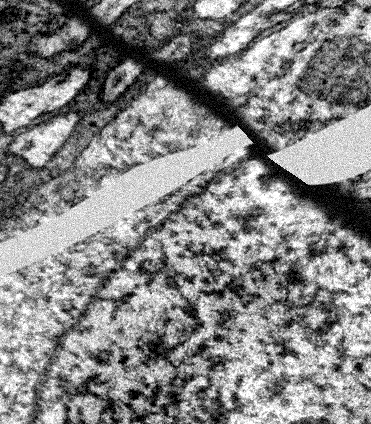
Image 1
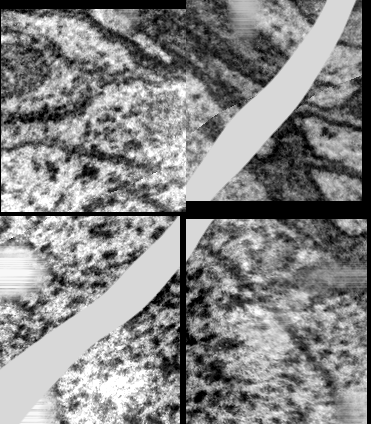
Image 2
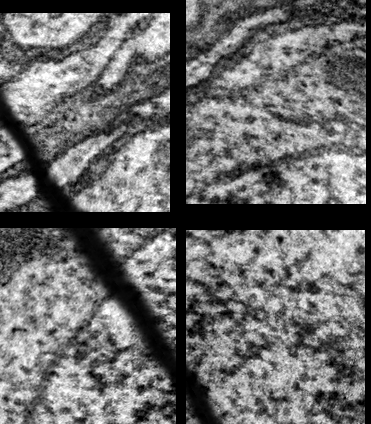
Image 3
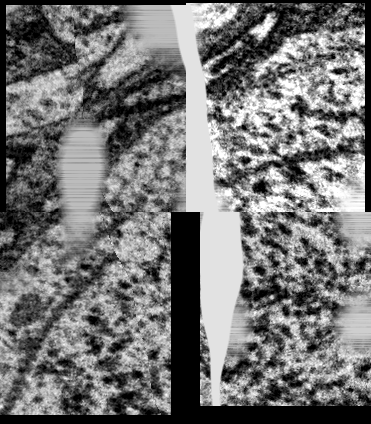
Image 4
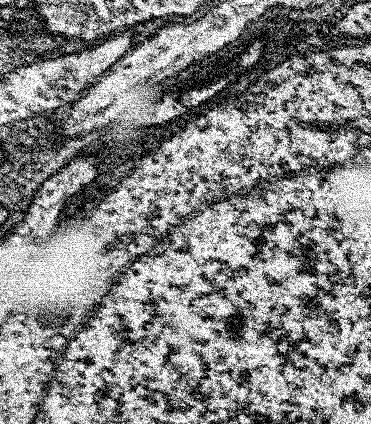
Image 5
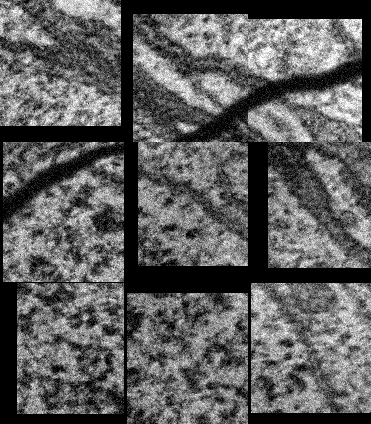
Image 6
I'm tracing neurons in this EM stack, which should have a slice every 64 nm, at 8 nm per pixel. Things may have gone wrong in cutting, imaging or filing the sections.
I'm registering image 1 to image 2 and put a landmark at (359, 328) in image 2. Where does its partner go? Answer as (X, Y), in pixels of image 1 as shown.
(35, 292)

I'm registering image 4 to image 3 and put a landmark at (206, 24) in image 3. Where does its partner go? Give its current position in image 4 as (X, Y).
(230, 11)

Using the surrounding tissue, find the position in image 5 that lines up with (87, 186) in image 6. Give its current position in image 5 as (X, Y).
(279, 204)

